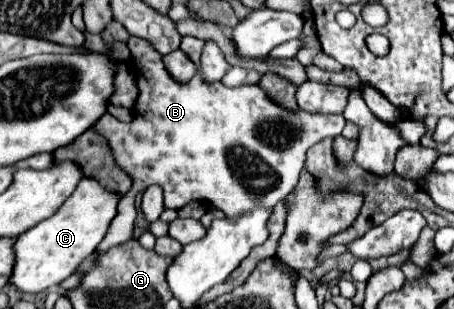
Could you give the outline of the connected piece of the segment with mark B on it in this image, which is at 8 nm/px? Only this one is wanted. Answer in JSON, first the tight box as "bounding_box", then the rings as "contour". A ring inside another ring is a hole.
{"bounding_box":[93,36,345,254],"contour":[[[131,36],[127,46],[133,54],[139,86],[135,118],[125,124],[107,112],[93,128],[109,140],[117,164],[133,176],[133,188],[121,198],[117,215],[94,254],[103,254],[132,238],[137,217],[135,194],[143,192],[149,184],[163,186],[165,208],[173,210],[181,210],[193,200],[213,204],[227,218],[241,216],[255,206],[273,208],[295,188],[305,164],[305,152],[323,138],[339,136],[345,126],[343,116],[281,108],[265,96],[259,84],[227,88],[221,82],[207,84],[197,76],[181,84],[169,76],[159,52],[153,52],[149,42]],[[269,122],[285,122],[293,128],[293,136],[283,150],[273,148],[261,136],[263,124]],[[267,174],[277,174],[277,180],[273,184],[259,182]]]}

